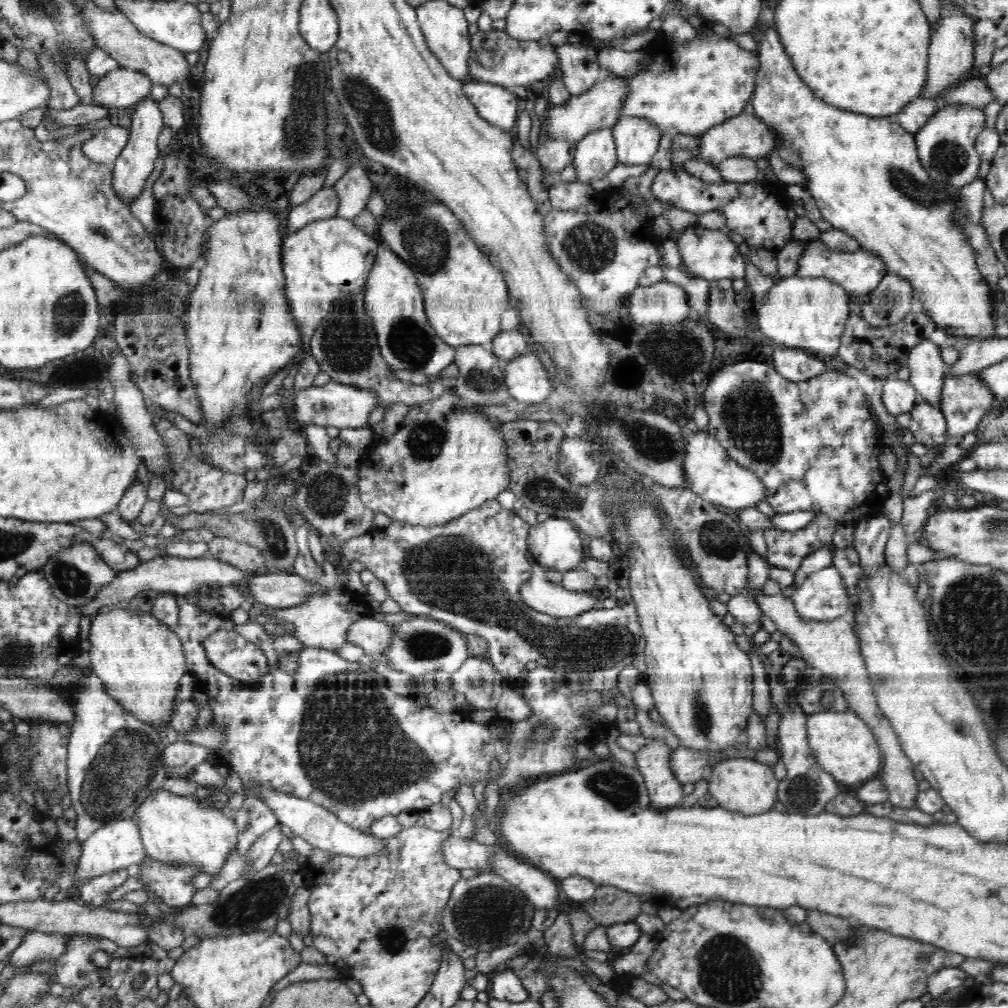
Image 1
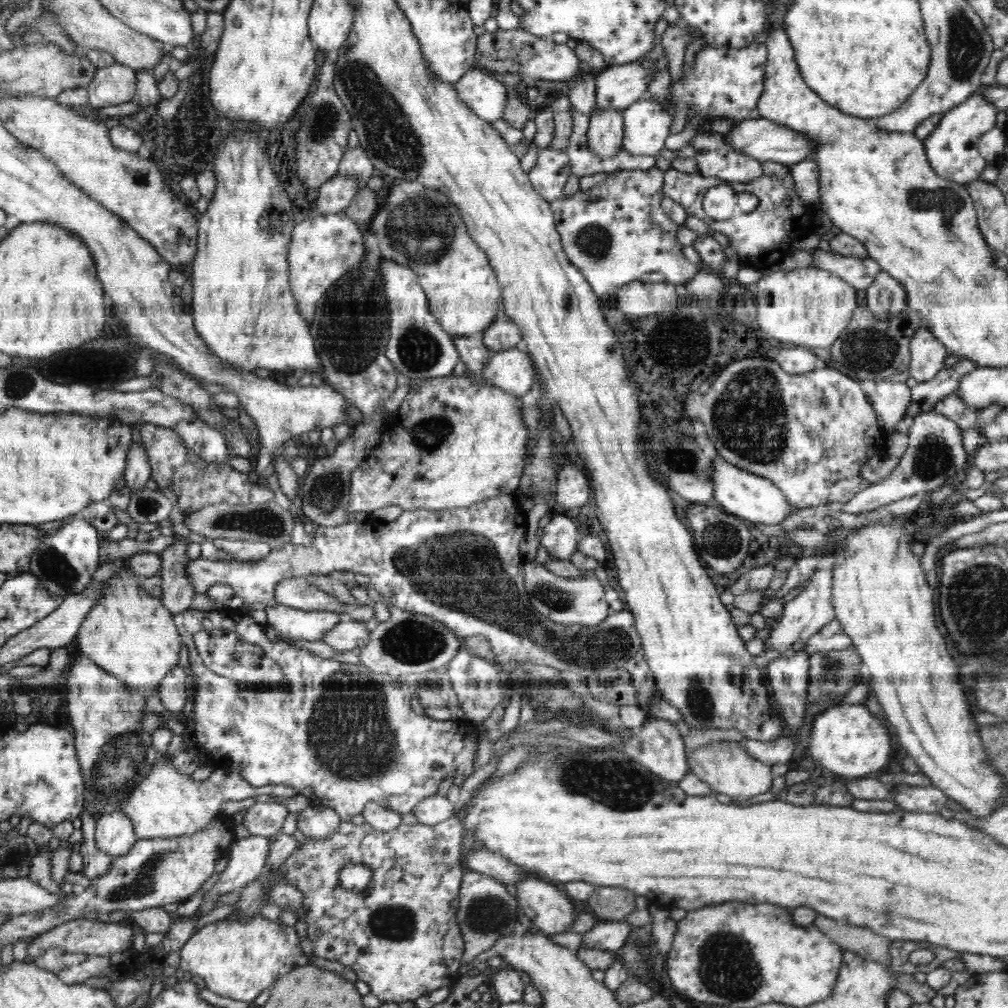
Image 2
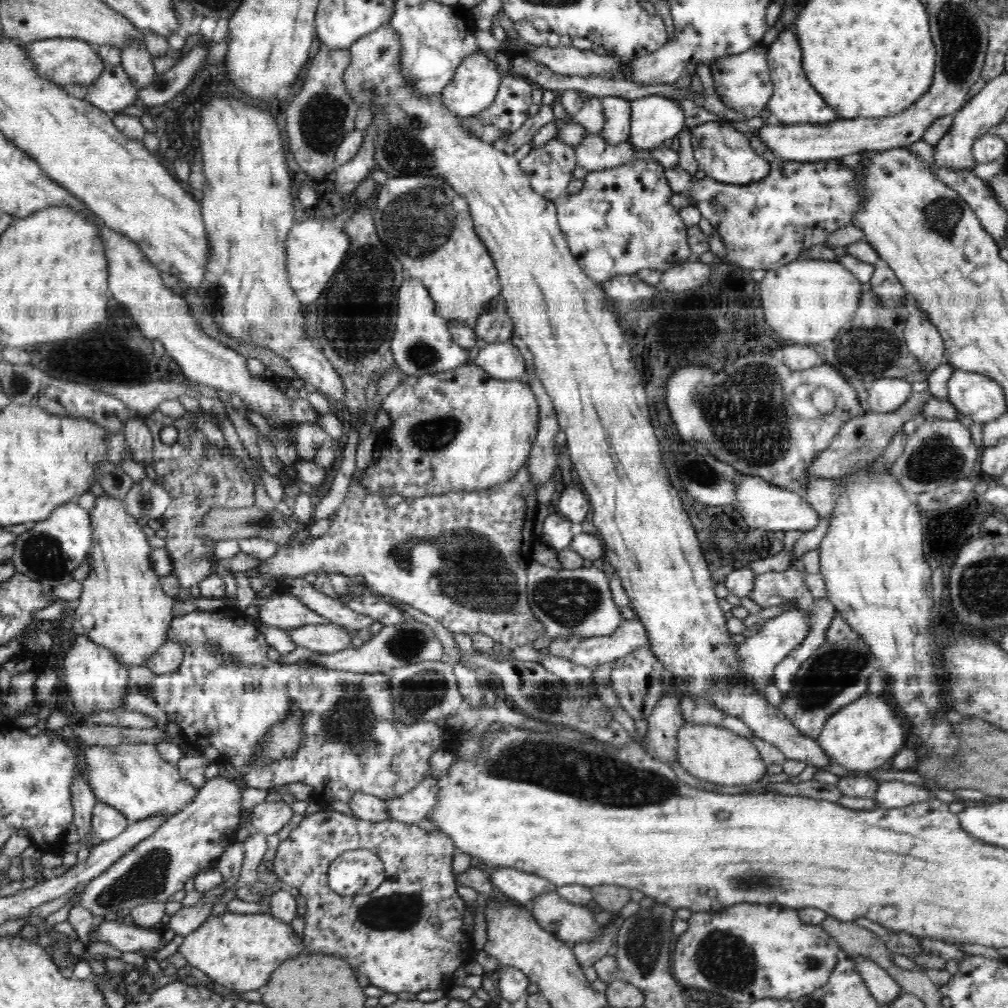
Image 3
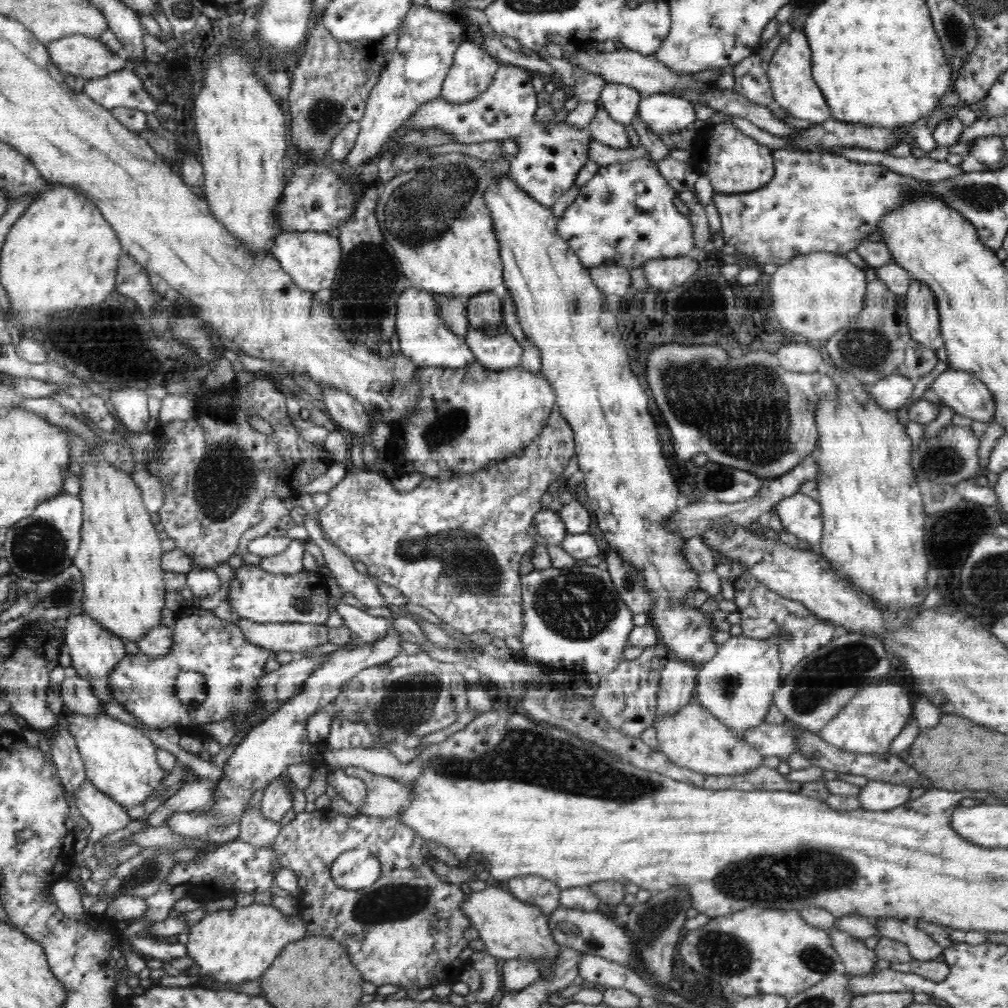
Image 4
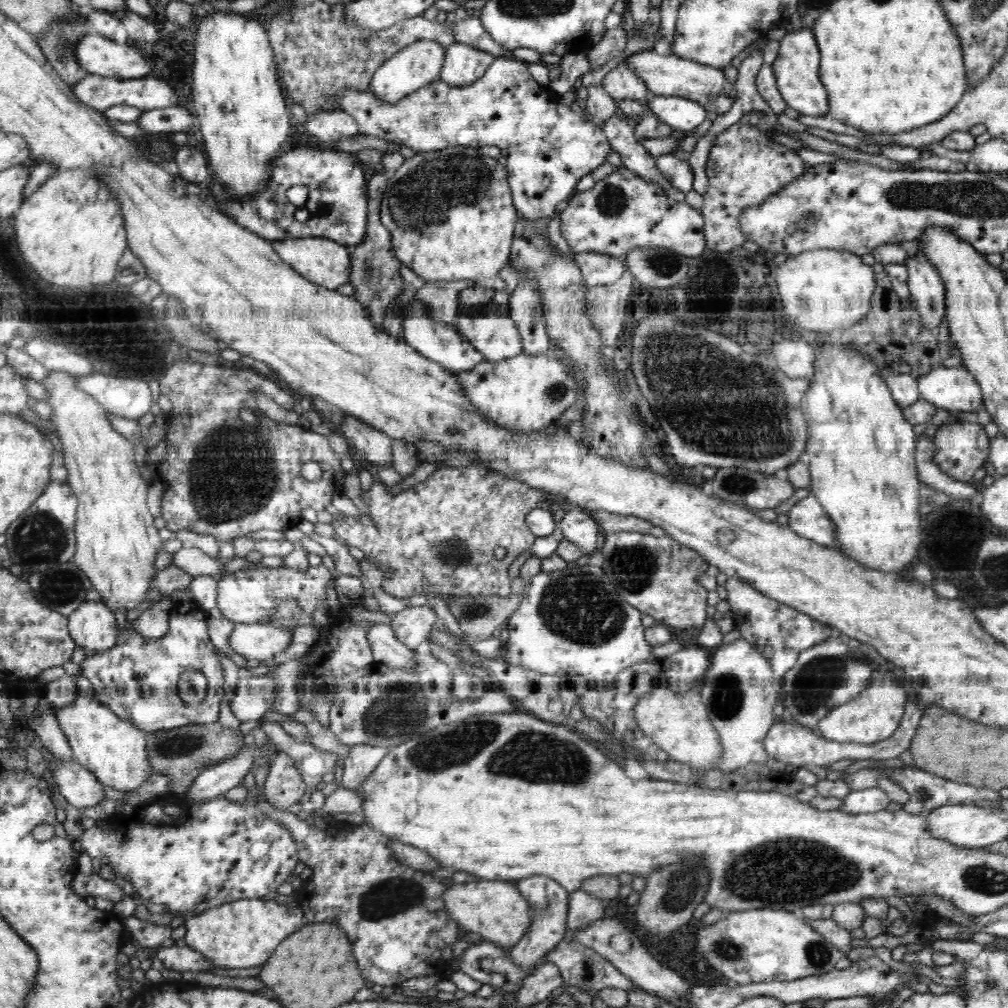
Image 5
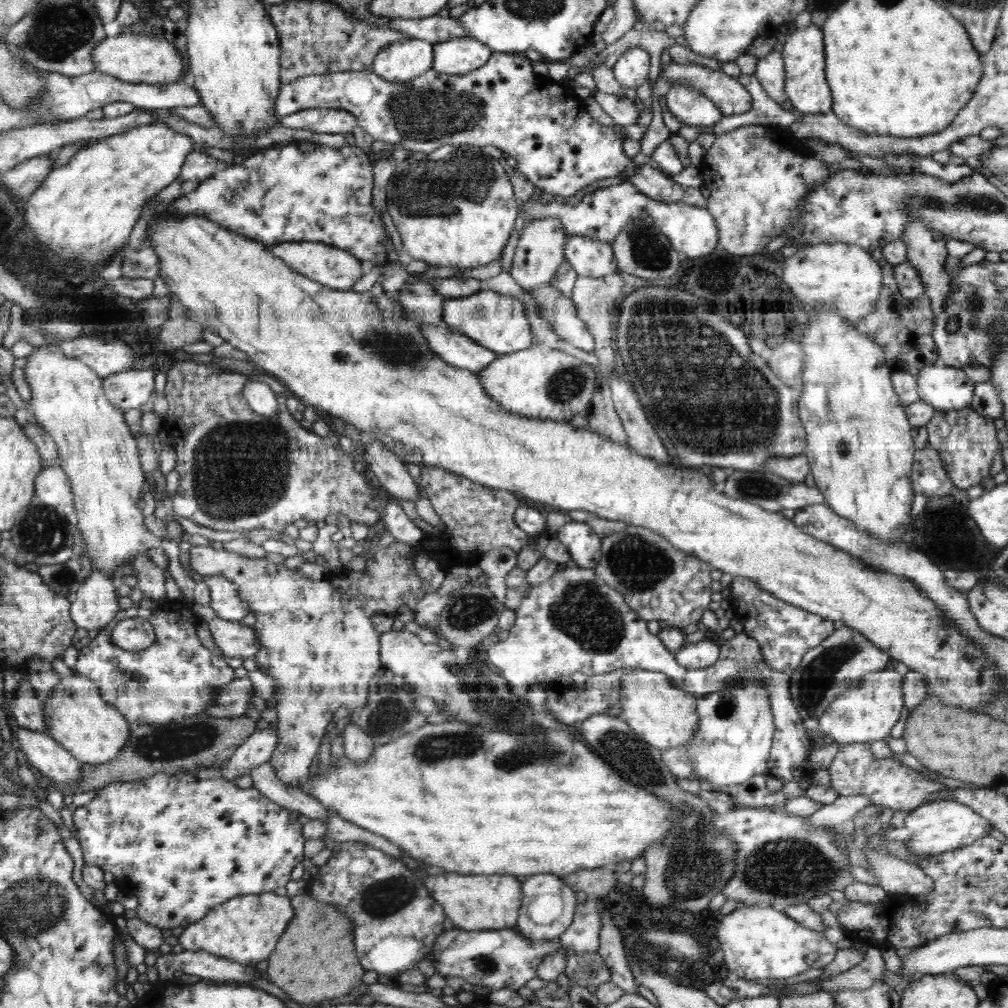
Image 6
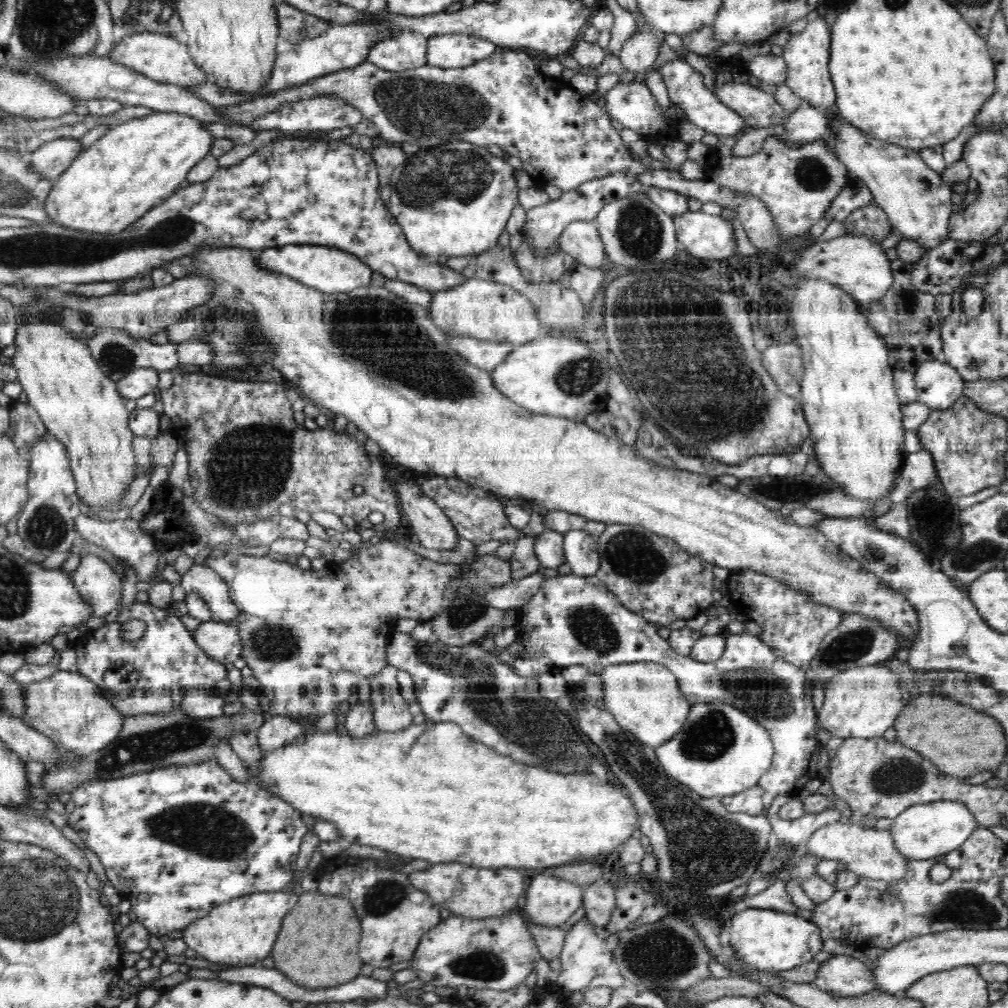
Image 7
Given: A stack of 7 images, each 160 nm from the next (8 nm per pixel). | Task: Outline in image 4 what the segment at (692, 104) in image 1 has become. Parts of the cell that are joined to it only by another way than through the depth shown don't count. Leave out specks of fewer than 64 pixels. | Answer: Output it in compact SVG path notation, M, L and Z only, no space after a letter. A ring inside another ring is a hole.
M758 54L737 62L729 68L734 76L733 90L750 102L764 107L770 106L775 98L767 75L768 68L769 62Z

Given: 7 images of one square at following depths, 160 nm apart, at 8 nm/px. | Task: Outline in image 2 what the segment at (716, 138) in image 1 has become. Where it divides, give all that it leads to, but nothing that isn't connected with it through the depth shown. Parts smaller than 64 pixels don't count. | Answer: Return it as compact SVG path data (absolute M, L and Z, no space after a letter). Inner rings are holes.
M759 117L757 119L742 119L735 122L727 132L727 142L738 152L743 152L760 162L772 160L783 165L791 166L802 160L811 158L815 151L815 142L805 134L798 134L785 126L780 126L771 120Z

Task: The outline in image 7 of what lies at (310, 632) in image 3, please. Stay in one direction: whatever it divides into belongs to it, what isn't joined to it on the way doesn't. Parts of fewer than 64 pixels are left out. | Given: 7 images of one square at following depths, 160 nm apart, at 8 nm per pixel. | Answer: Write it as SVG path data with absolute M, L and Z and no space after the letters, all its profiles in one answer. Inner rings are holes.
M227 621L202 622L192 635L200 648L222 664L240 658L240 634L236 632L236 626Z

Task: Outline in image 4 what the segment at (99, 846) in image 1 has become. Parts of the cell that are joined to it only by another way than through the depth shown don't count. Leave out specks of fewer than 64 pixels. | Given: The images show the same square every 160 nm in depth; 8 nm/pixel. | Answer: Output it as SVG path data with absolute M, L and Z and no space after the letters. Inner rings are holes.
M86 780L78 790L76 804L92 827L86 846L82 851L75 851L74 854L75 863L80 865L93 855L95 842L100 841L107 834L124 828L131 822L131 818L121 804L100 792L89 780Z

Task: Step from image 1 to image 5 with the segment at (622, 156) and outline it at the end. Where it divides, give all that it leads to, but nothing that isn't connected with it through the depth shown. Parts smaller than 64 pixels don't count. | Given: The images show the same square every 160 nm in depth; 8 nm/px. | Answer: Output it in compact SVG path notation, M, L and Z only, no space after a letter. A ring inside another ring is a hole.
M653 95L649 96L647 104L658 120L675 130L691 132L707 120L704 106L690 98Z

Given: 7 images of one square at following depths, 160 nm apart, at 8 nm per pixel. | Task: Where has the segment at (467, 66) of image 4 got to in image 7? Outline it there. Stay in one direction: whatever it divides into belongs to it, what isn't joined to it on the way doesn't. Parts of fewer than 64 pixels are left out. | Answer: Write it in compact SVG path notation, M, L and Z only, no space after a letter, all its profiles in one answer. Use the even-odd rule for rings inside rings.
M439 34L429 37L427 41L427 64L438 67L464 67L470 66L472 63L484 60L488 56L492 56L498 48L495 42L488 39L478 38L470 34Z

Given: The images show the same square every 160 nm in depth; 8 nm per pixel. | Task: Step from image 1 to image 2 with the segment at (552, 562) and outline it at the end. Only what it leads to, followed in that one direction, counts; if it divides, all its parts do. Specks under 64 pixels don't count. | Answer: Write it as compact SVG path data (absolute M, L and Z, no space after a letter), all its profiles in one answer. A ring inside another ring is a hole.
M568 513L555 514L543 528L539 542L552 560L569 560L578 551L580 537L577 522Z

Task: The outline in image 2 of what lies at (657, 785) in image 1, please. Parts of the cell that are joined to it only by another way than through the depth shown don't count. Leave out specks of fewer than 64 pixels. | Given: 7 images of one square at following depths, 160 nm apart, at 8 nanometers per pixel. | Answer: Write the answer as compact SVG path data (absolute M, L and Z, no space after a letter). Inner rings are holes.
M649 718L646 723L635 730L631 741L624 743L621 749L628 757L644 765L650 772L661 779L669 786L678 786L690 770L688 758L685 754L685 745L680 730L665 719Z

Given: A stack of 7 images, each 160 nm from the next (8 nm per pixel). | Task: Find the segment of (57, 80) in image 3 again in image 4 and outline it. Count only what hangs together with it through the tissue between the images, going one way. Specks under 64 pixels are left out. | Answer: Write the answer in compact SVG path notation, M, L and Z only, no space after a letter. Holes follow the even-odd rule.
M83 34L59 37L46 45L50 60L64 75L94 79L120 69L131 69L121 53L114 53L99 39Z

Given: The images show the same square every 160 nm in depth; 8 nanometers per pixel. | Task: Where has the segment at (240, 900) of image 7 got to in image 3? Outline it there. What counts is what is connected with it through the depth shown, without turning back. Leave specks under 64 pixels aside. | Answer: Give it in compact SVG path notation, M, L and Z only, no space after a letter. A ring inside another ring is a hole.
M230 911L219 915L210 915L200 928L183 937L179 946L179 953L187 960L189 970L197 972L207 982L216 982L233 992L250 992L258 990L260 986L268 984L272 972L284 964L288 958L296 958L300 952L305 952L303 939L292 929L288 922L284 922L271 913L237 914Z

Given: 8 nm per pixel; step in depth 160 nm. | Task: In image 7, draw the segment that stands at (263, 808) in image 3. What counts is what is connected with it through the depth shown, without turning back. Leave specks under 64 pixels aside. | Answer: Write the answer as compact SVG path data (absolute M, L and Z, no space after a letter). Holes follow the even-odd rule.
M384 540L376 543L367 549L362 549L362 558L358 558L354 554L354 558L350 560L350 578L346 574L332 574L332 572L320 572L318 570L306 570L298 565L292 565L287 561L278 561L270 559L268 556L252 556L241 555L238 552L232 553L226 551L223 556L214 557L209 555L205 558L204 565L210 567L214 572L217 572L229 586L230 598L237 604L240 614L236 616L236 632L240 634L240 658L244 659L247 666L254 671L254 679L261 688L263 696L270 700L270 710L273 715L284 716L290 719L318 719L325 714L336 712L338 706L349 700L354 700L358 694L357 688L360 681L364 678L369 678L369 675L379 674L387 665L387 644L388 632L394 628L398 618L413 618L415 620L430 620L442 610L446 609L449 604L458 596L468 592L464 587L461 590L454 589L454 582L460 577L466 576L467 566L463 564L441 564L434 563L429 559L422 557L415 551L402 547L392 540Z

